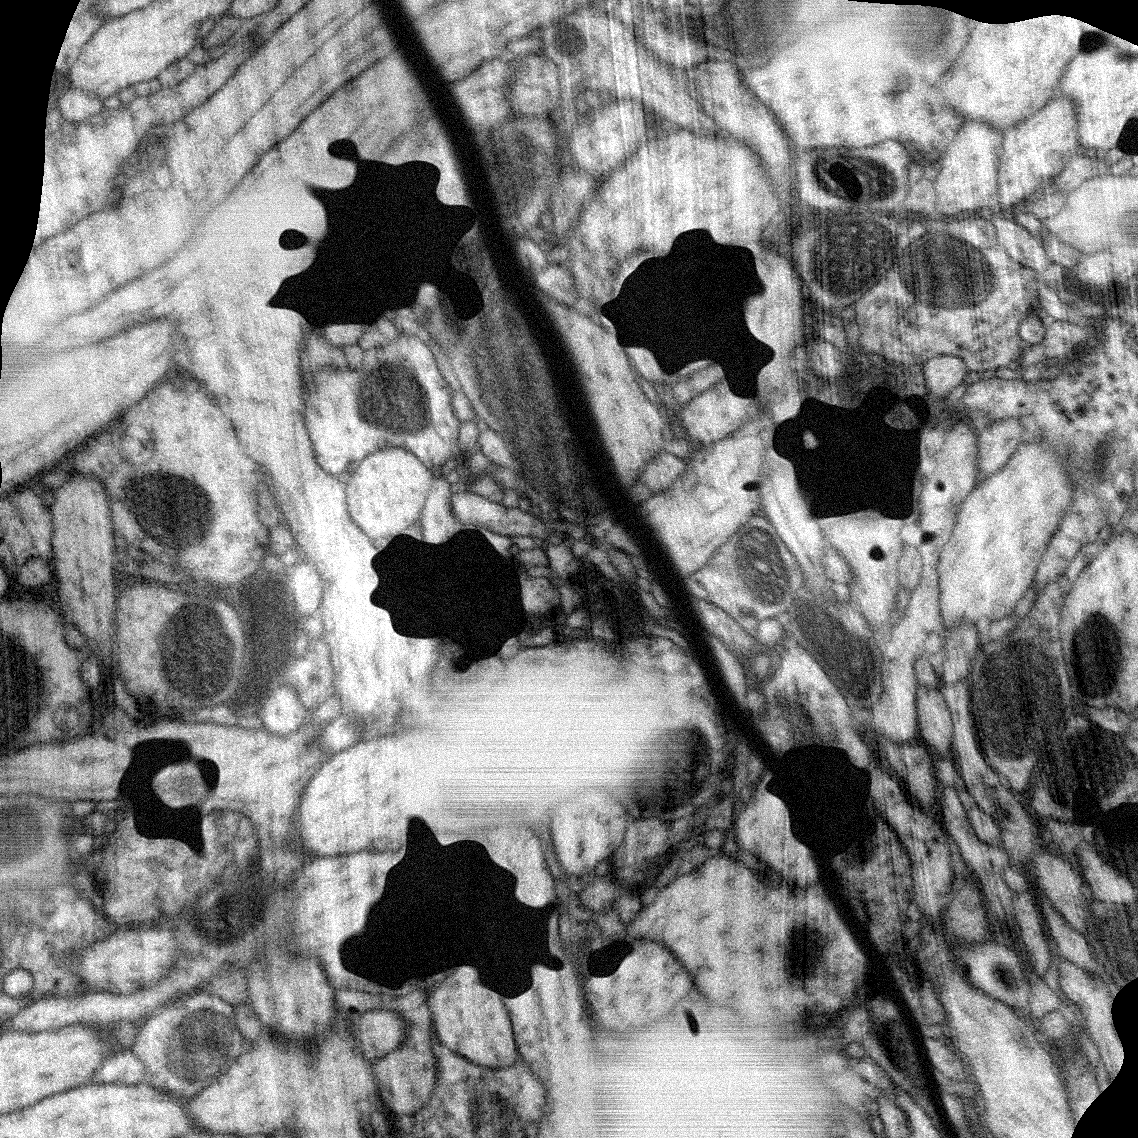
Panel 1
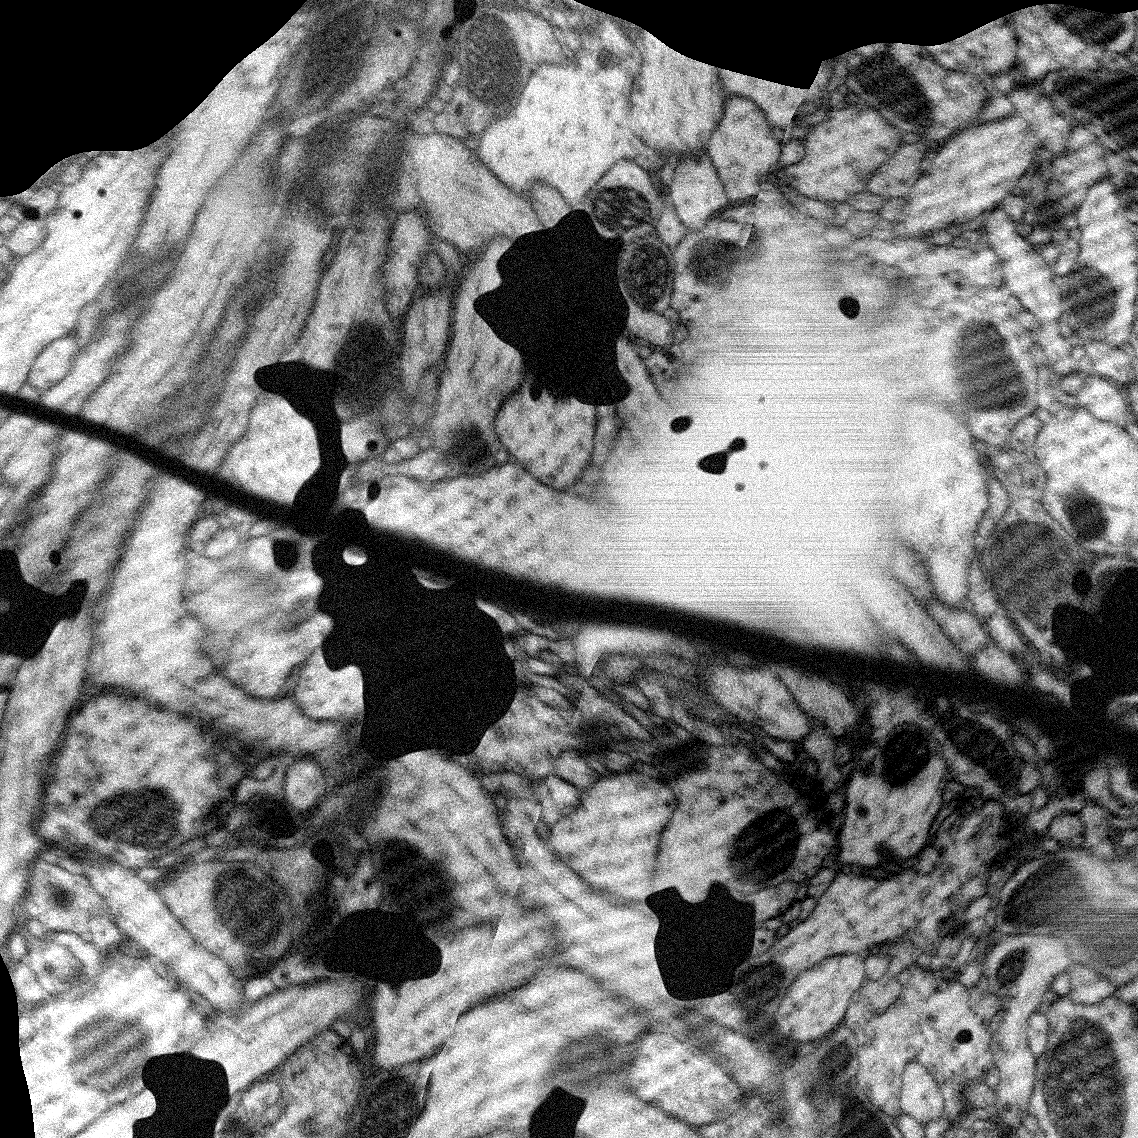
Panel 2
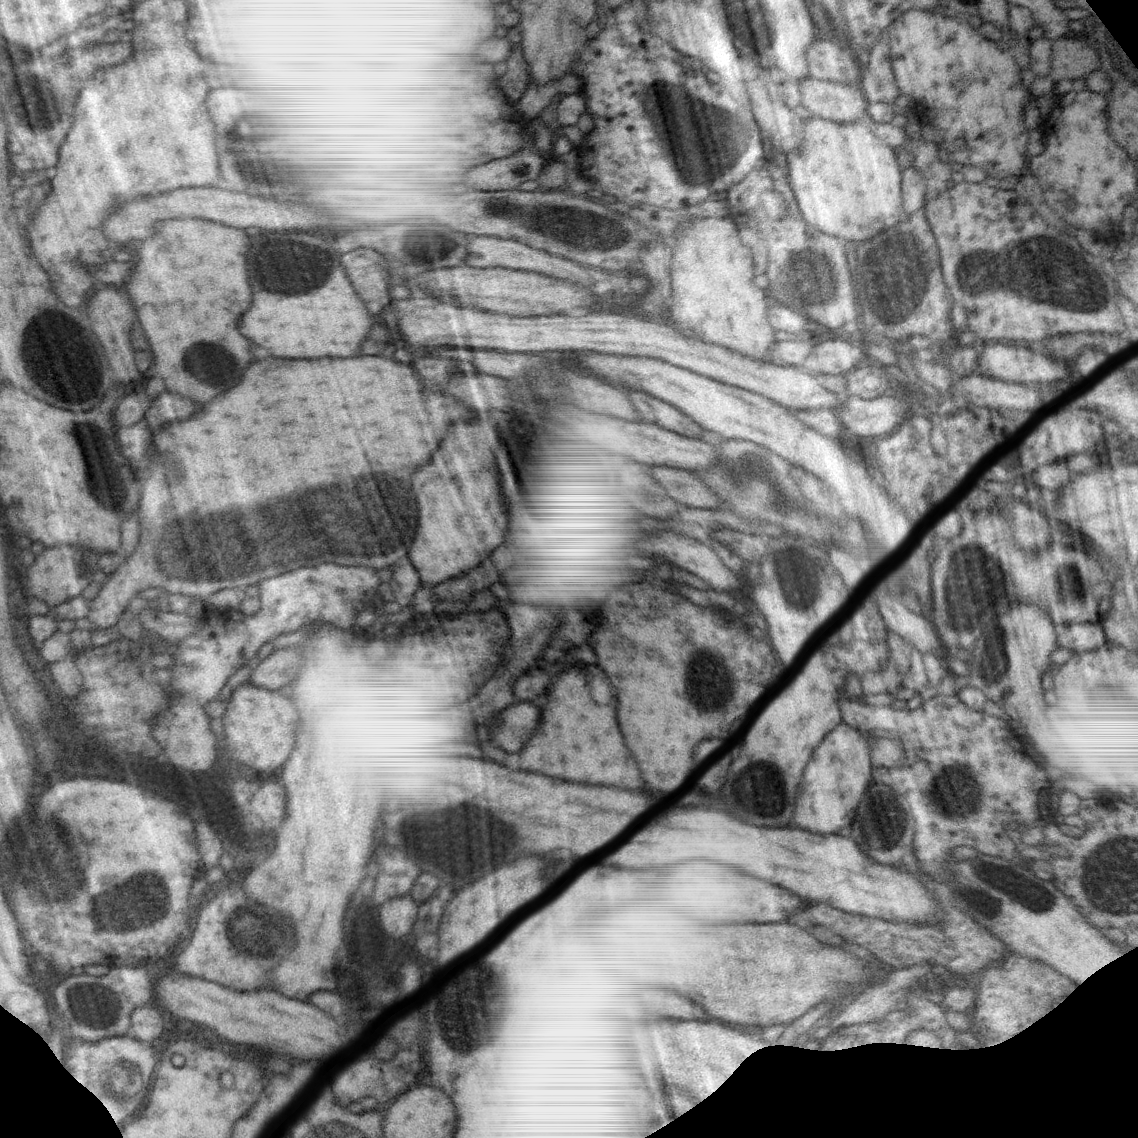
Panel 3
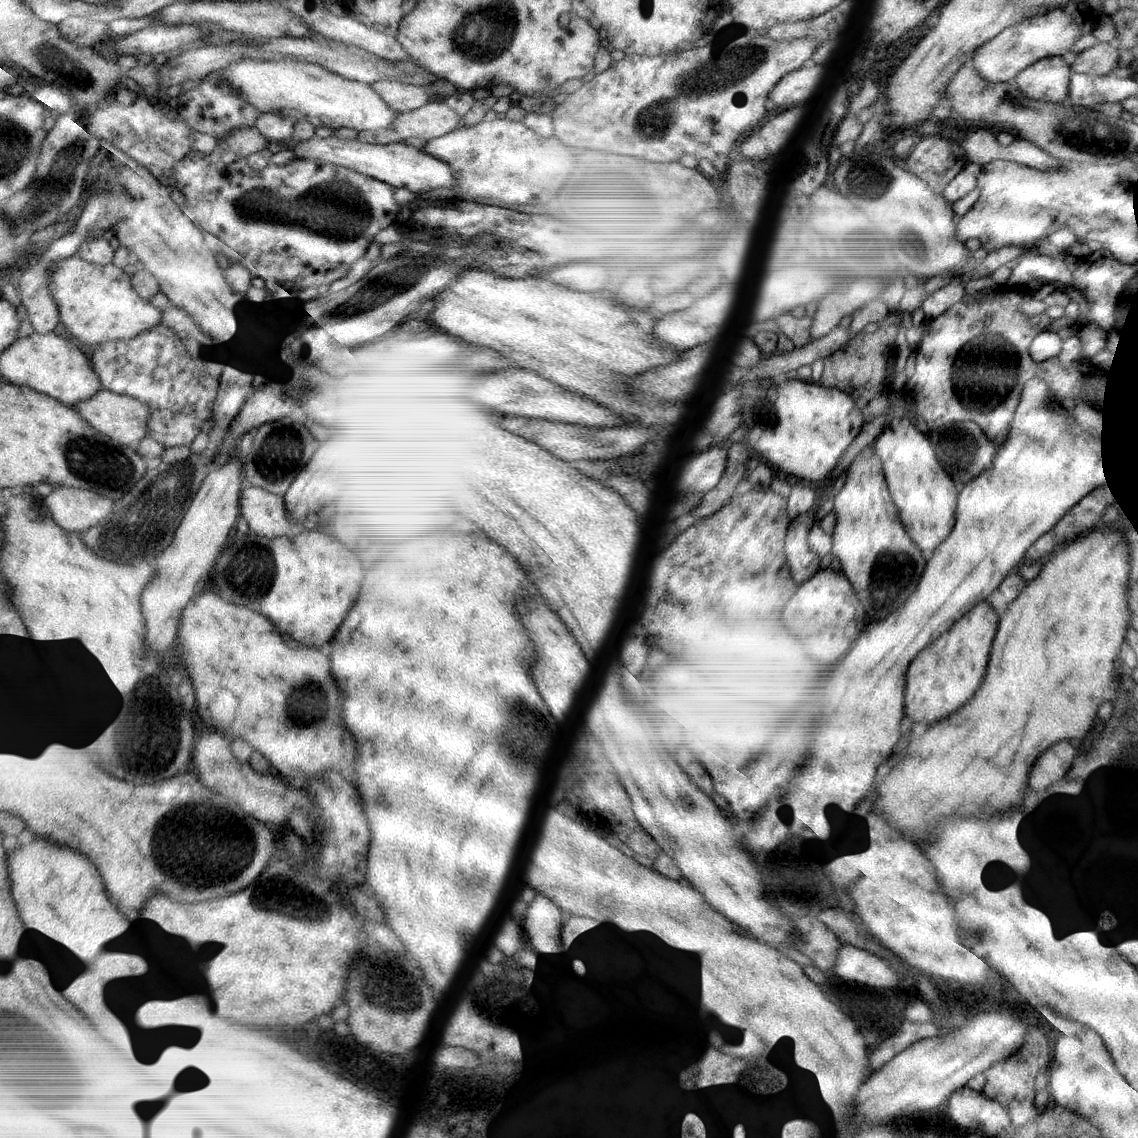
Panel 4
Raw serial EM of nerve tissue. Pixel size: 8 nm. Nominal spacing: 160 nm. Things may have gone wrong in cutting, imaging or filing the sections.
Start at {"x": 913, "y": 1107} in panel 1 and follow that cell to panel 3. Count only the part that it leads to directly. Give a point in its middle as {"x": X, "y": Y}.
{"x": 1085, "y": 637}

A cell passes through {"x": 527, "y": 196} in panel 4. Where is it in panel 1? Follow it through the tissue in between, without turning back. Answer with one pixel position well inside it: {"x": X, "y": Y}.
{"x": 1119, "y": 621}

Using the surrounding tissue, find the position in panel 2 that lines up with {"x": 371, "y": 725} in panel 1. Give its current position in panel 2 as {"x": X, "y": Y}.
{"x": 433, "y": 896}

